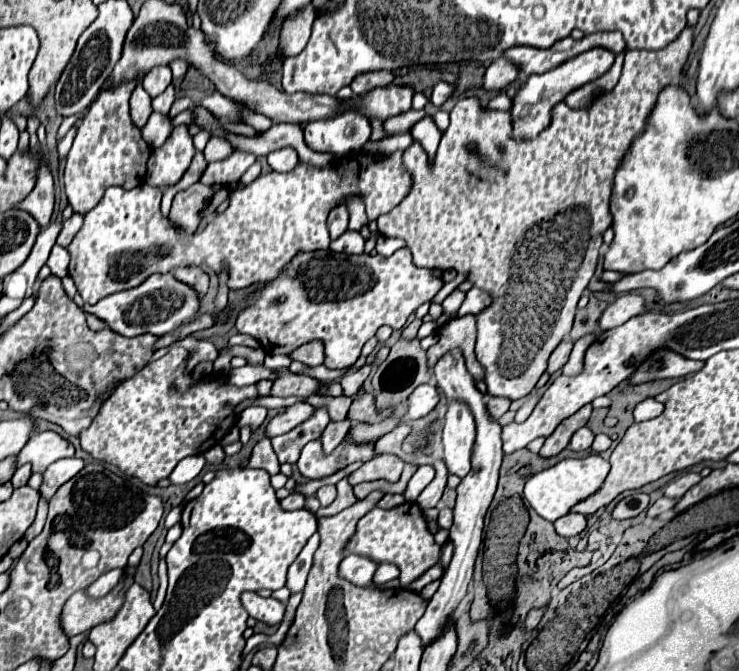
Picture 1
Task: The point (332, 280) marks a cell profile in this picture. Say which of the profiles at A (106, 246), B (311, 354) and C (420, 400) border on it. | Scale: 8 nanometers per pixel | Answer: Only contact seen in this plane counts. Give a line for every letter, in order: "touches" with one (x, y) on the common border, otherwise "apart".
A: touches (274, 277)
B: touches (310, 341)
C: apart

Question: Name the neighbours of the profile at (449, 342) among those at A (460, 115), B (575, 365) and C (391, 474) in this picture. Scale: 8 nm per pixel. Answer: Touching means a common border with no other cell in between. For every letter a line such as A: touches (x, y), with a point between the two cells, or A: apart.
A: touches (474, 349)
B: apart
C: apart

